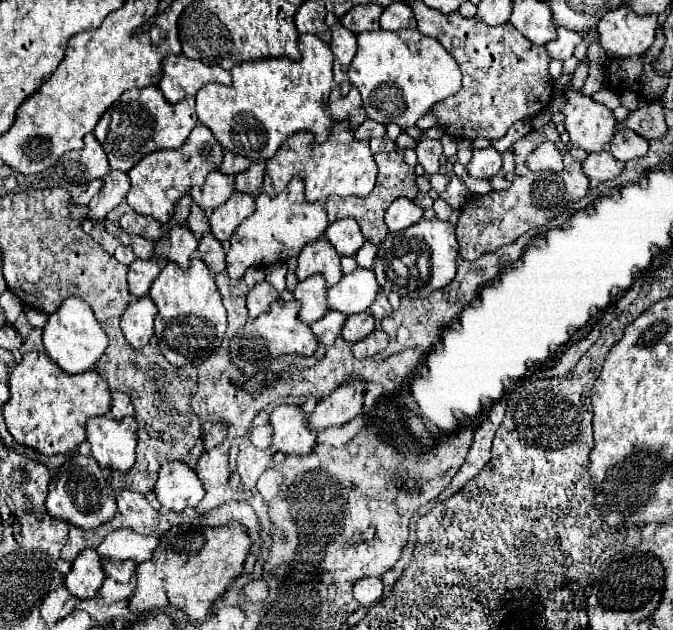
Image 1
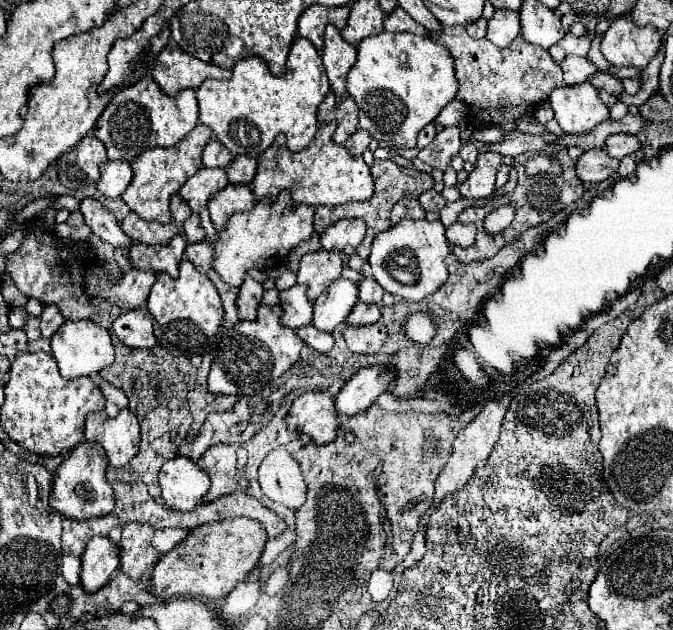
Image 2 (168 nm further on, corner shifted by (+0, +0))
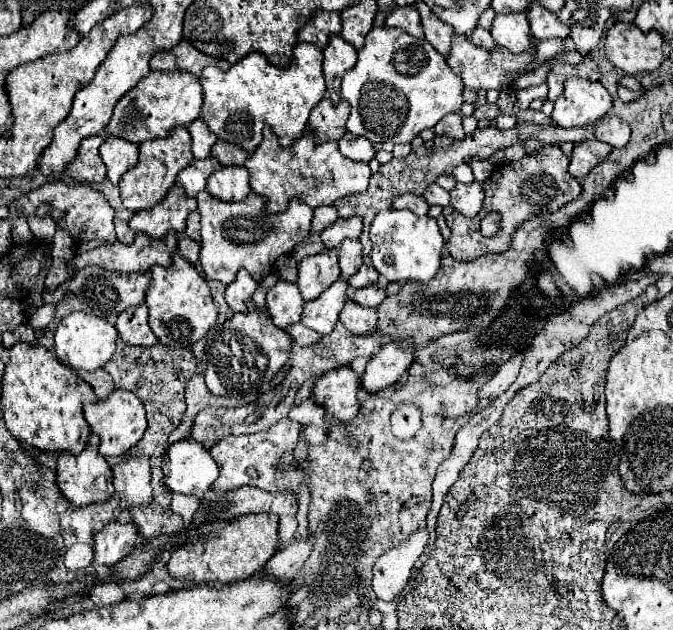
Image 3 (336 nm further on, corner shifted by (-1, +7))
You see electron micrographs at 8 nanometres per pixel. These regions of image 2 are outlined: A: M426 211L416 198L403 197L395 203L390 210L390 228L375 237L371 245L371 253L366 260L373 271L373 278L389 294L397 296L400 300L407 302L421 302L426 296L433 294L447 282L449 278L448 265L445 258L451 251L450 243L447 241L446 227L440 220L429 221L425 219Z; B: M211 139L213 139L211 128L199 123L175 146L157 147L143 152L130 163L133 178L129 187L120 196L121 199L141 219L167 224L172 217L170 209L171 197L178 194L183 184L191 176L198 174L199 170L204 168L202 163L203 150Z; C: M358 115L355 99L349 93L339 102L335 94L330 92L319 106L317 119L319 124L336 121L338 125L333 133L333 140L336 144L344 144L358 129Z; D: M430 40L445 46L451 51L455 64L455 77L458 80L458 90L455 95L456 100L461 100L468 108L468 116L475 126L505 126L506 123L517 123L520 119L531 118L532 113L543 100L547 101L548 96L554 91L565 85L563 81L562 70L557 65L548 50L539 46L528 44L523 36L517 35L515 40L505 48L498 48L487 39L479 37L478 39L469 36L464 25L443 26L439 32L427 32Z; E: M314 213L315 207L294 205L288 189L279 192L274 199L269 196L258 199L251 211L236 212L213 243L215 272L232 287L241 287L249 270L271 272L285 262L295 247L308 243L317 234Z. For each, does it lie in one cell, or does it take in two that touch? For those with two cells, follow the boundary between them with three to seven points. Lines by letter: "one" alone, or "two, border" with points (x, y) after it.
A: two, border (424, 219), (405, 218), (392, 225)
B: one
C: one
D: one
E: one

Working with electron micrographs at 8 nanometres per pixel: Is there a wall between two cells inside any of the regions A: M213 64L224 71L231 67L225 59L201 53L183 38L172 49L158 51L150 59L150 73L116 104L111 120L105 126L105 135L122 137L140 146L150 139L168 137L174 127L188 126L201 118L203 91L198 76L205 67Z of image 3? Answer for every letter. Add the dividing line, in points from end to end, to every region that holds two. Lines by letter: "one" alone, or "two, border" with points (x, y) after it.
A: two, border (151, 70), (180, 69), (192, 72), (197, 76)

